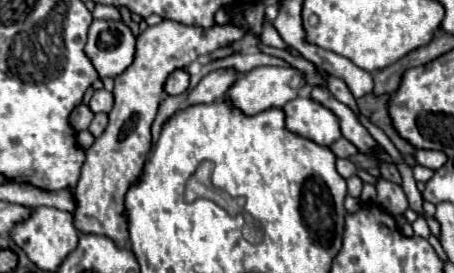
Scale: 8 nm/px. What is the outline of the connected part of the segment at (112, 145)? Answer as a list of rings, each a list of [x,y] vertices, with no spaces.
[[[165,19],[159,25],[147,27],[139,37],[137,37],[137,45],[135,45],[135,59],[131,63],[131,67],[127,67],[127,71],[123,71],[117,79],[115,79],[115,107],[109,113],[109,125],[107,129],[95,139],[95,143],[87,149],[87,159],[81,167],[81,177],[79,183],[73,191],[75,197],[75,211],[73,211],[73,223],[75,229],[81,233],[95,233],[95,235],[105,235],[109,237],[119,249],[127,247],[129,241],[129,233],[127,233],[127,221],[123,217],[125,211],[125,193],[129,189],[131,183],[135,183],[139,179],[139,173],[147,161],[147,153],[151,149],[151,123],[155,119],[157,107],[161,103],[161,99],[165,97],[163,93],[163,85],[167,81],[167,77],[175,71],[175,69],[187,69],[199,55],[209,55],[219,47],[227,47],[231,41],[241,39],[247,33],[245,27],[235,27],[235,25],[215,25],[211,29],[203,29],[203,27],[187,27],[183,23]]]

